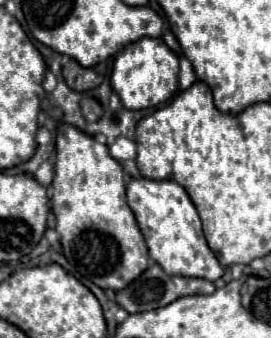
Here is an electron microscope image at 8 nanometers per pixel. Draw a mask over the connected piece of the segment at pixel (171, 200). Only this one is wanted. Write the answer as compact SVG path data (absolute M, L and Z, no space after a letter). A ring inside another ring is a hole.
M131 180L127 184L127 204L133 210L139 230L145 236L151 260L155 260L167 274L195 276L211 282L223 276L223 266L205 242L195 206L185 188L175 180Z

